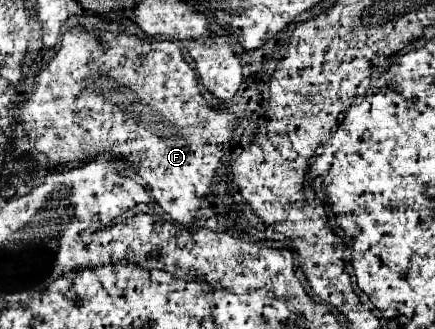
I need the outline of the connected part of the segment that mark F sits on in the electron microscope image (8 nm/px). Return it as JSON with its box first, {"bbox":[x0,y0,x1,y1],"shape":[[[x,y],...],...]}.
{"bbox":[16,28,235,226],"shape":[[[73,28],[69,32],[63,34],[61,38],[61,44],[59,44],[59,50],[47,66],[45,72],[39,72],[35,77],[35,90],[31,94],[27,94],[27,104],[23,102],[16,106],[21,106],[19,110],[19,116],[23,120],[23,127],[27,138],[34,144],[37,151],[45,154],[53,163],[59,162],[81,162],[81,160],[93,160],[97,154],[111,154],[115,160],[125,160],[125,162],[131,162],[133,166],[133,172],[139,174],[143,178],[143,182],[147,184],[149,192],[153,194],[153,198],[157,200],[157,204],[179,224],[183,226],[193,226],[195,224],[195,212],[201,208],[205,196],[207,196],[207,190],[211,186],[211,180],[215,176],[215,170],[217,166],[221,164],[225,152],[231,148],[231,134],[235,130],[235,116],[233,114],[223,114],[223,112],[217,112],[213,110],[211,106],[207,106],[205,98],[201,96],[199,92],[199,82],[197,82],[197,74],[195,70],[183,60],[181,56],[181,50],[175,42],[147,42],[147,40],[139,40],[137,36],[129,36],[129,34],[121,34],[121,36],[113,36],[109,32],[105,32],[103,36],[101,34],[93,34],[93,32],[87,32],[85,28]]]}

